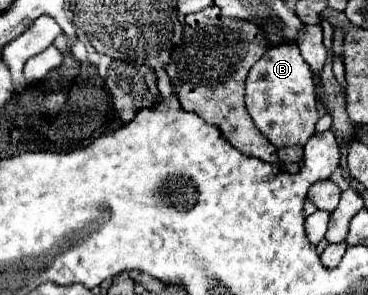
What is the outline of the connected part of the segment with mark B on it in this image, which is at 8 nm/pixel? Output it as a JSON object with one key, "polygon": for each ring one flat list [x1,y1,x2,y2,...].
{"polygon":[[274,46,264,52,264,56,252,66,246,80,246,108,256,124,256,128,278,148,286,146,304,146,308,138,316,134,314,126,318,122,318,104,316,104,316,86,312,70,306,60,300,56,298,46]]}

